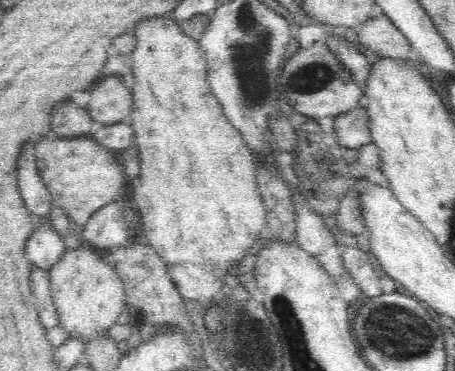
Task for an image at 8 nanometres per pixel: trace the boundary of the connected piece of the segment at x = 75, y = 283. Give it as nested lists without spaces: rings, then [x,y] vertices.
[[[81,242],[78,250],[65,250],[58,264],[48,273],[52,303],[58,313],[58,325],[64,329],[68,340],[78,340],[83,346],[108,335],[126,308],[123,282],[102,256],[102,251]]]

